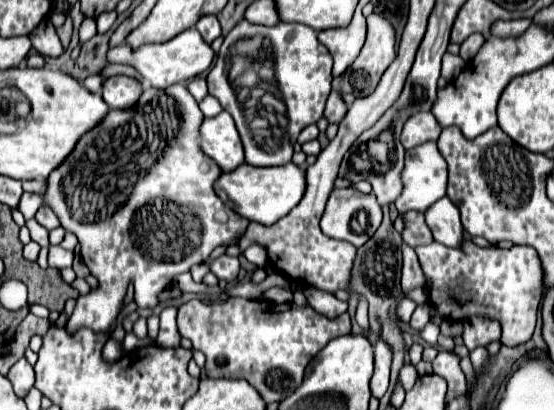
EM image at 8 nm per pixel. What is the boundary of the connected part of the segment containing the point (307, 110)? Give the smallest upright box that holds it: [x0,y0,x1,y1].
[207,20,331,166]

